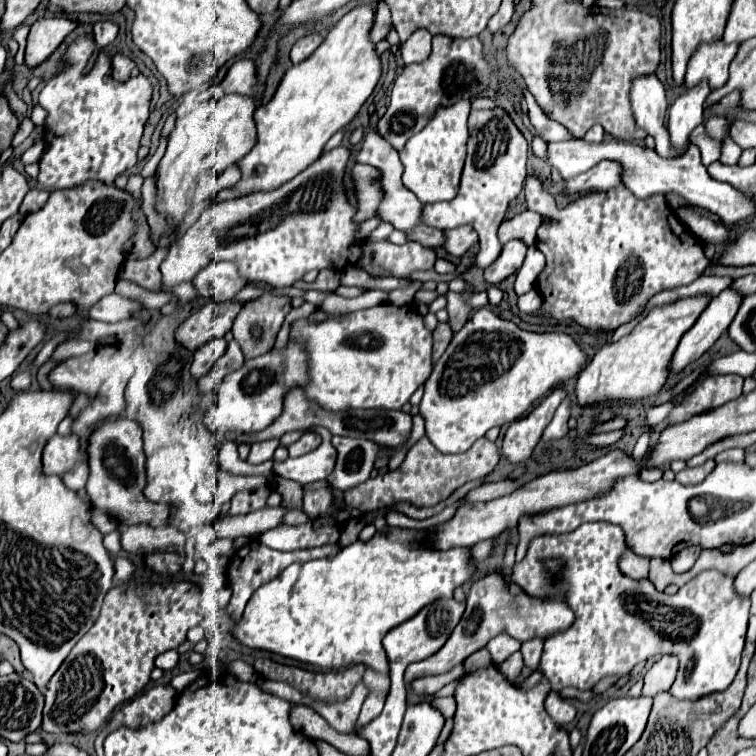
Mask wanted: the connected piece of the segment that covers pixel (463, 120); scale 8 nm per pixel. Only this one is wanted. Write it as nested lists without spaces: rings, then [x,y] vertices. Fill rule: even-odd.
[[[459,100],[457,104],[451,104],[449,108],[437,108],[433,120],[411,140],[405,144],[405,148],[399,152],[403,162],[403,184],[415,192],[415,196],[421,202],[441,202],[451,200],[457,194],[459,188],[459,176],[465,162],[465,150],[467,150],[467,116],[469,116],[469,100]]]

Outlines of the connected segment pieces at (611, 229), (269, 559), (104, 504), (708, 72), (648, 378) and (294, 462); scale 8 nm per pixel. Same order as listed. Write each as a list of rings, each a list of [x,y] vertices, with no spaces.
[[[528,176],[524,183],[528,210],[534,210],[551,222],[542,223],[537,230],[537,248],[545,254],[547,266],[537,278],[537,288],[543,296],[539,314],[553,318],[573,318],[585,328],[615,330],[633,320],[647,300],[667,288],[691,284],[711,264],[705,256],[703,242],[697,236],[687,236],[687,228],[675,218],[671,222],[671,208],[663,194],[639,200],[629,188],[613,188],[609,192],[589,192],[577,196],[565,208],[558,209],[552,196],[548,196],[540,180]]]
[[[247,542],[245,546],[241,546],[231,562],[229,562],[229,568],[227,568],[227,578],[229,578],[229,586],[233,590],[233,598],[227,606],[227,612],[231,614],[233,620],[241,620],[243,616],[243,610],[245,610],[245,604],[247,600],[251,598],[251,594],[265,582],[277,578],[287,566],[295,564],[295,562],[309,562],[309,560],[315,560],[315,558],[327,558],[327,556],[335,556],[339,552],[339,546],[337,544],[325,544],[321,548],[309,548],[309,550],[293,550],[293,552],[279,552],[279,550],[273,550],[273,548],[267,548],[263,546],[261,542]]]
[[[107,416],[93,424],[87,442],[89,454],[89,482],[87,492],[95,506],[111,510],[111,514],[123,524],[135,522],[151,522],[153,526],[160,526],[171,522],[171,512],[165,504],[149,502],[143,496],[145,488],[145,454],[143,454],[143,438],[141,428],[135,420],[127,416]]]
[[[721,40],[699,46],[689,60],[685,88],[695,88],[701,80],[707,80],[711,90],[721,88],[729,78],[729,64],[735,58],[737,46],[739,44],[723,44]]]
[[[709,296],[683,298],[673,304],[653,308],[627,336],[619,342],[603,344],[591,364],[579,374],[575,384],[577,406],[595,406],[605,400],[643,400],[655,396],[667,378],[669,360],[681,336],[695,324],[699,314],[709,304]]]
[[[315,428],[315,430],[323,436],[321,446],[305,456],[287,458],[285,462],[275,462],[275,472],[279,476],[295,480],[299,484],[307,484],[307,482],[323,480],[329,476],[329,472],[333,472],[337,450],[331,444],[331,434],[321,428]]]

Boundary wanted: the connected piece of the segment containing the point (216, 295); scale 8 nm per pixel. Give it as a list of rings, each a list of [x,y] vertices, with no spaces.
[[[209,262],[193,280],[199,296],[213,298],[215,302],[231,300],[243,286],[245,280],[239,276],[233,262]]]

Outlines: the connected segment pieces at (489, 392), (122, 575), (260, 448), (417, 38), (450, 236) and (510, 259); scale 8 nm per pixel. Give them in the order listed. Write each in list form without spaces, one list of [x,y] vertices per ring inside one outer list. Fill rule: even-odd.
[[[479,308],[453,336],[449,348],[437,360],[425,382],[425,394],[419,404],[419,412],[425,416],[425,434],[439,452],[461,454],[469,450],[475,440],[485,436],[489,428],[515,422],[547,392],[575,378],[587,360],[587,352],[565,332],[527,332],[515,322],[499,318],[491,308]]]
[[[118,555],[113,556],[114,559],[114,582],[127,582],[133,576],[135,566],[126,558]]]
[[[276,438],[251,444],[251,452],[247,456],[247,462],[249,464],[261,464],[261,462],[273,459],[274,452],[279,445],[280,441]]]
[[[419,28],[407,42],[401,44],[401,58],[405,64],[423,62],[431,53],[432,35]]]
[[[461,226],[453,230],[443,230],[445,234],[445,250],[454,257],[461,258],[475,243],[472,241],[472,228]]]
[[[519,238],[503,244],[503,250],[501,250],[499,258],[491,266],[485,268],[485,280],[489,284],[499,284],[501,280],[505,280],[513,272],[517,272],[523,264],[525,252],[527,252],[527,244]]]

